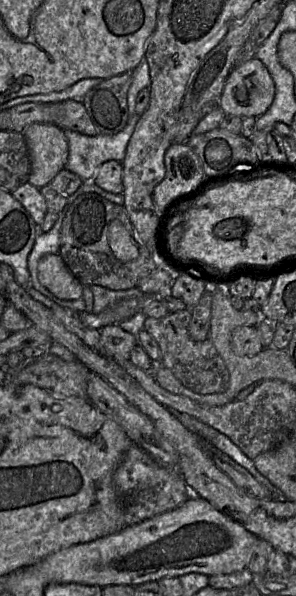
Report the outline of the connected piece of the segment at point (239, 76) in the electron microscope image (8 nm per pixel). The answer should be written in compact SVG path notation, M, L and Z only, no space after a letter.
M253 57L236 65L228 75L219 100L225 114L259 117L271 106L275 84L261 60Z

